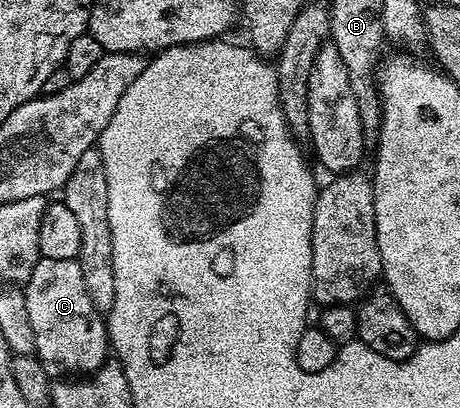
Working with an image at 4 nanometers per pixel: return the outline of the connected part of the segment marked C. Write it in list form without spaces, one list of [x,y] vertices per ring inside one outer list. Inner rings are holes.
[[[39,257],[24,289],[26,315],[32,324],[32,336],[36,336],[34,354],[43,366],[67,370],[70,376],[85,376],[104,365],[108,360],[106,318],[92,304],[77,260]]]

